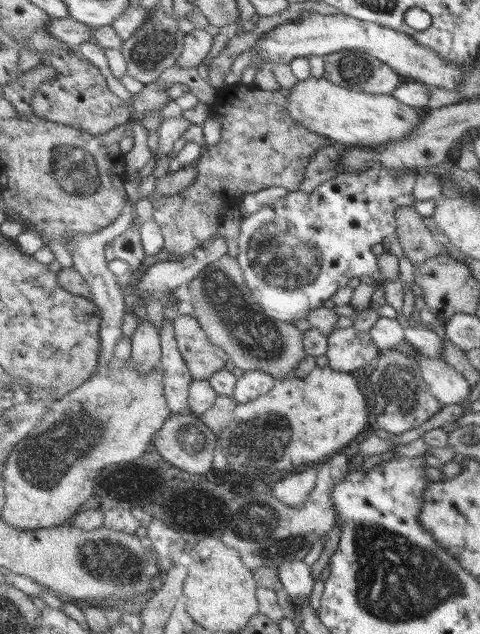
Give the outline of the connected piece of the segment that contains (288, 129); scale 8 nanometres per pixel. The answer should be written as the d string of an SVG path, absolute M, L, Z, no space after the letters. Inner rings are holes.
M238 83L222 86L216 90L216 101L210 105L210 111L216 116L222 127L220 142L211 148L211 152L203 150L195 162L197 176L193 184L173 196L157 196L155 203L155 220L162 225L166 250L173 258L186 257L199 246L216 236L220 225L220 209L226 205L238 206L243 193L255 193L260 189L272 186L285 187L289 191L298 190L304 179L307 163L321 147L330 145L332 140L324 135L314 133L291 118L288 110L288 97L279 90L261 90L254 83Z

